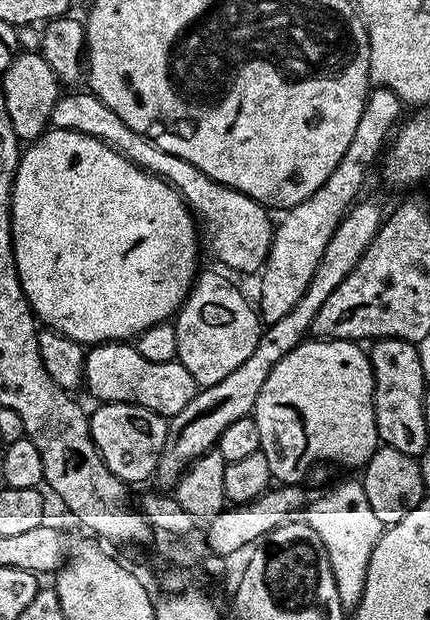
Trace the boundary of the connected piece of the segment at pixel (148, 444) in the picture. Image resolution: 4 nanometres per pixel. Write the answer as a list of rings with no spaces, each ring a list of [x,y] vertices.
[[[99,403],[97,407],[95,412],[89,413],[90,433],[108,470],[112,470],[116,478],[125,480],[130,486],[148,479],[149,476],[153,477],[158,471],[160,454],[164,450],[167,417],[135,404]]]

